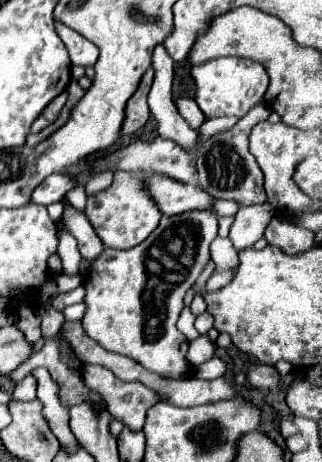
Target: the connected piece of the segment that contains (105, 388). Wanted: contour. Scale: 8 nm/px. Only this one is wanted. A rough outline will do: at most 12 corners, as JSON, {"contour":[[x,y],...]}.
{"contour":[[83,365],[89,388],[113,419],[143,429],[157,391],[121,381],[103,365]]}

